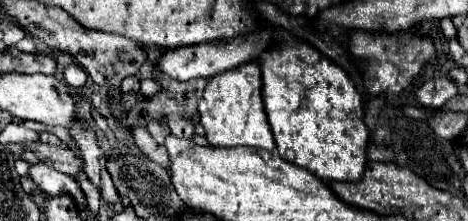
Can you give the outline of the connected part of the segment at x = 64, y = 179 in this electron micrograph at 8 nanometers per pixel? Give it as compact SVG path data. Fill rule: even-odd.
M35 163L29 167L29 177L37 187L49 195L71 195L77 205L85 203L85 195L75 177L63 175L45 163Z

